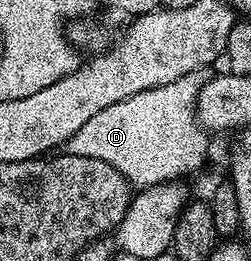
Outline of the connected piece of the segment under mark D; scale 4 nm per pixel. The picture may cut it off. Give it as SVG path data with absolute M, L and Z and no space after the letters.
M197 72L179 76L179 80L171 80L171 84L139 92L127 100L119 100L119 104L103 108L103 112L95 112L95 116L91 116L91 120L87 120L87 124L83 124L83 128L79 128L79 132L69 138L68 153L111 164L111 168L123 175L133 188L158 186L182 179L183 174L189 174L204 164L205 153L209 150L210 135L197 121L197 97L203 85L201 77Z

